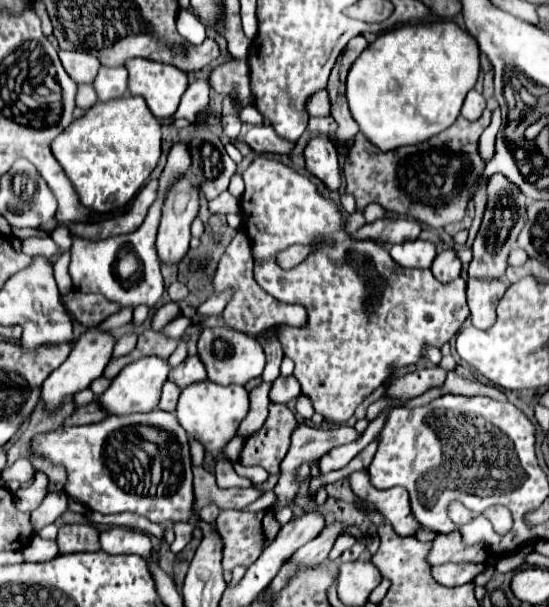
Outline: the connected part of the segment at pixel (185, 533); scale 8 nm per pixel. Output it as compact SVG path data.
M176 523L174 527L175 539L170 545L171 551L175 554L182 552L186 545L189 543L190 538L193 537L192 533L196 528L196 526L192 526L188 523Z

